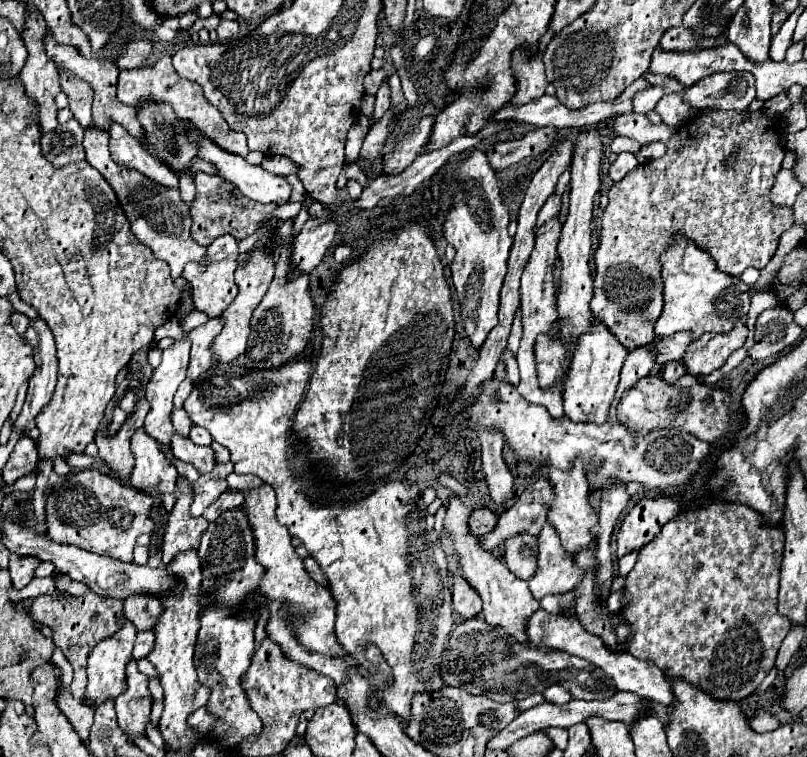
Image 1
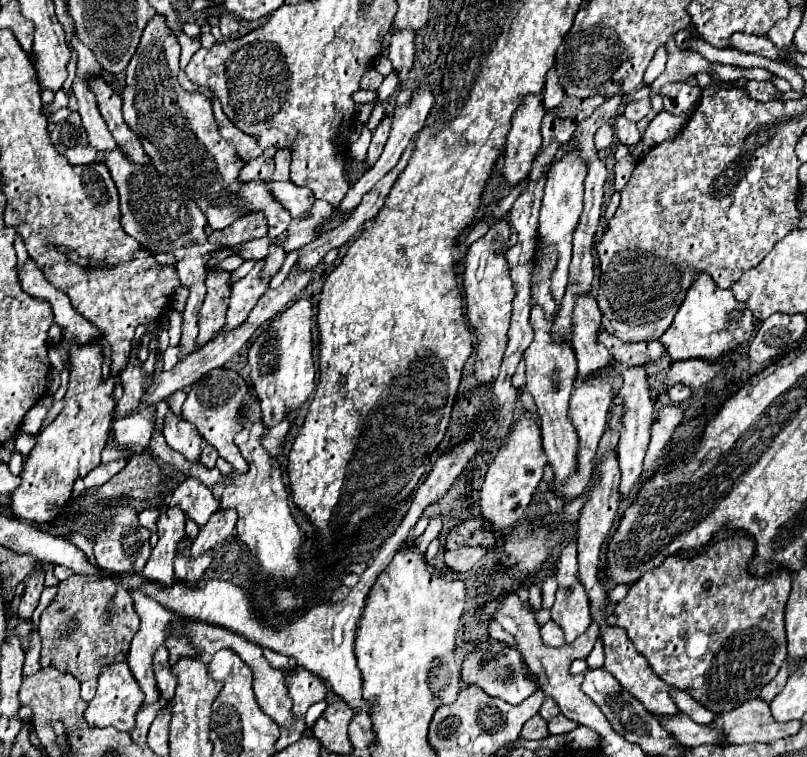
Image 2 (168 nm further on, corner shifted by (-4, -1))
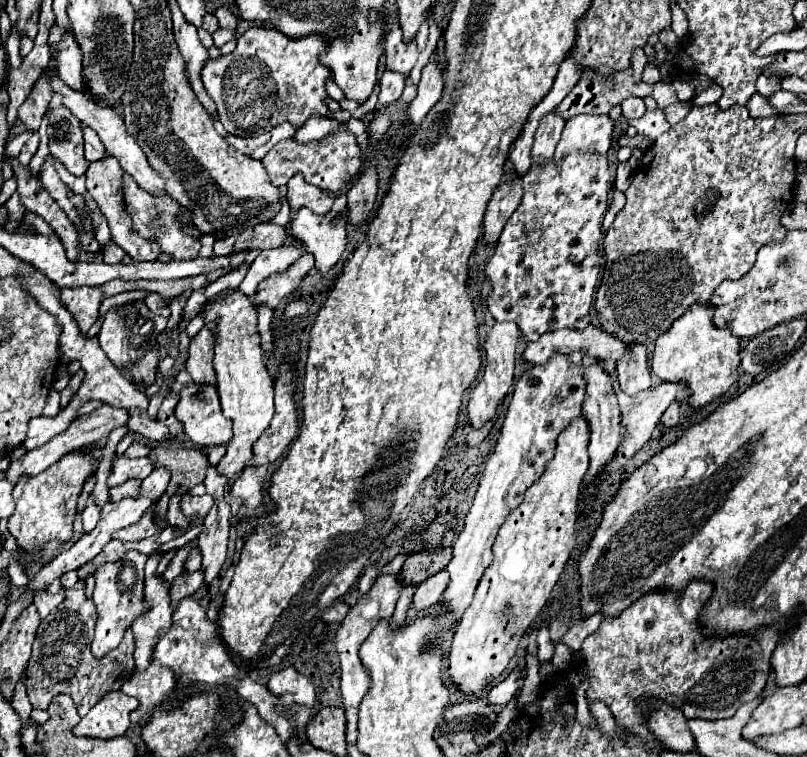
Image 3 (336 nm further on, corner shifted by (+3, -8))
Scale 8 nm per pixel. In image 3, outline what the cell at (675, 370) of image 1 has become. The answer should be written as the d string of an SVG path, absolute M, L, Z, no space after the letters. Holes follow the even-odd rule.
M671 403L661 417L661 425L663 427L675 427L677 421L679 421L679 403Z

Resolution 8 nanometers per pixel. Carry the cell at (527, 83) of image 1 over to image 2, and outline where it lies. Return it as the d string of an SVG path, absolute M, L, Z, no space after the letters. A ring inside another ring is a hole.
M526 96L514 112L512 128L506 138L506 162L502 168L510 186L524 180L532 168L532 160L542 146L540 122L546 116L542 96Z

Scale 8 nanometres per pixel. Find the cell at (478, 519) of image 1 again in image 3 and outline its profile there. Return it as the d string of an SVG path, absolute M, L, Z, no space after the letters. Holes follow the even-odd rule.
M437 549L437 551L421 551L407 557L399 571L399 579L403 585L419 585L431 575L439 573L447 567L451 559L451 549Z

